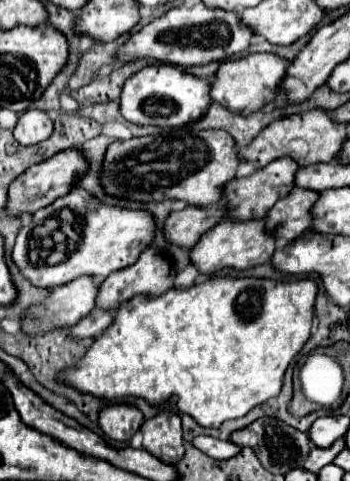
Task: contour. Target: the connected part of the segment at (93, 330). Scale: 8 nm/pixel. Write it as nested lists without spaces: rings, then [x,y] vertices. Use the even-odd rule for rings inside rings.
[[[92,309],[86,317],[82,317],[70,331],[68,335],[72,339],[84,339],[84,337],[98,337],[108,325],[110,325],[110,319],[112,315],[106,315],[106,311],[98,311],[98,309]]]

